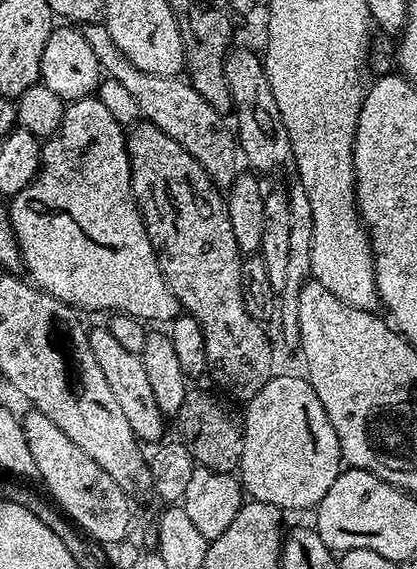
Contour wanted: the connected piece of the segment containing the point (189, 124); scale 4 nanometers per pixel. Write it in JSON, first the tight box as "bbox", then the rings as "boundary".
{"bbox":[79,22,239,188],"boundary":[[[104,22],[83,23],[79,28],[85,41],[93,45],[100,70],[108,78],[121,82],[136,98],[142,118],[157,125],[163,133],[177,141],[209,173],[217,187],[229,188],[239,174],[239,150],[236,134],[228,122],[226,125],[222,112],[213,109],[186,80],[176,76],[149,74],[137,69],[114,44]]]}

